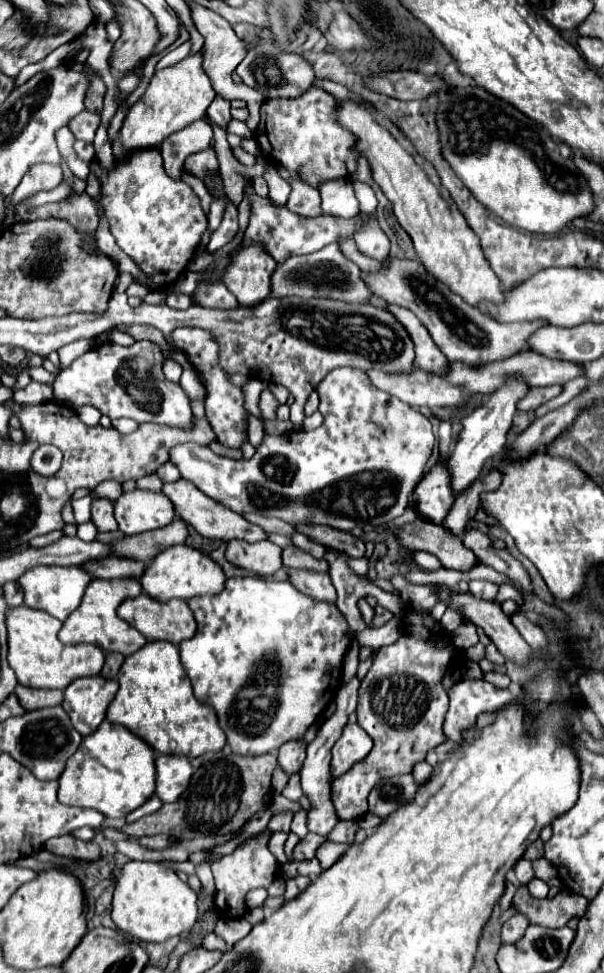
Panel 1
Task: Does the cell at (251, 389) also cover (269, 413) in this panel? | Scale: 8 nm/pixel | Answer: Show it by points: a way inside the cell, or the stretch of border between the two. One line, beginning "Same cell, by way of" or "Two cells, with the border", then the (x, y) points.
Two cells, with the border (262, 417), (261, 410), (259, 409), (260, 394), (266, 388), (268, 388)

